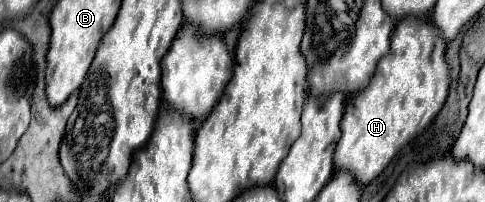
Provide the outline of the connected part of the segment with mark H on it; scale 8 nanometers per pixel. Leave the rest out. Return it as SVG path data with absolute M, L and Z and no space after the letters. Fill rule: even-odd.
M408 17L396 25L390 55L378 63L368 87L346 103L340 127L342 137L334 153L336 169L348 171L362 185L368 185L410 139L432 123L450 89L450 71L444 61L444 51L446 43L434 23Z

